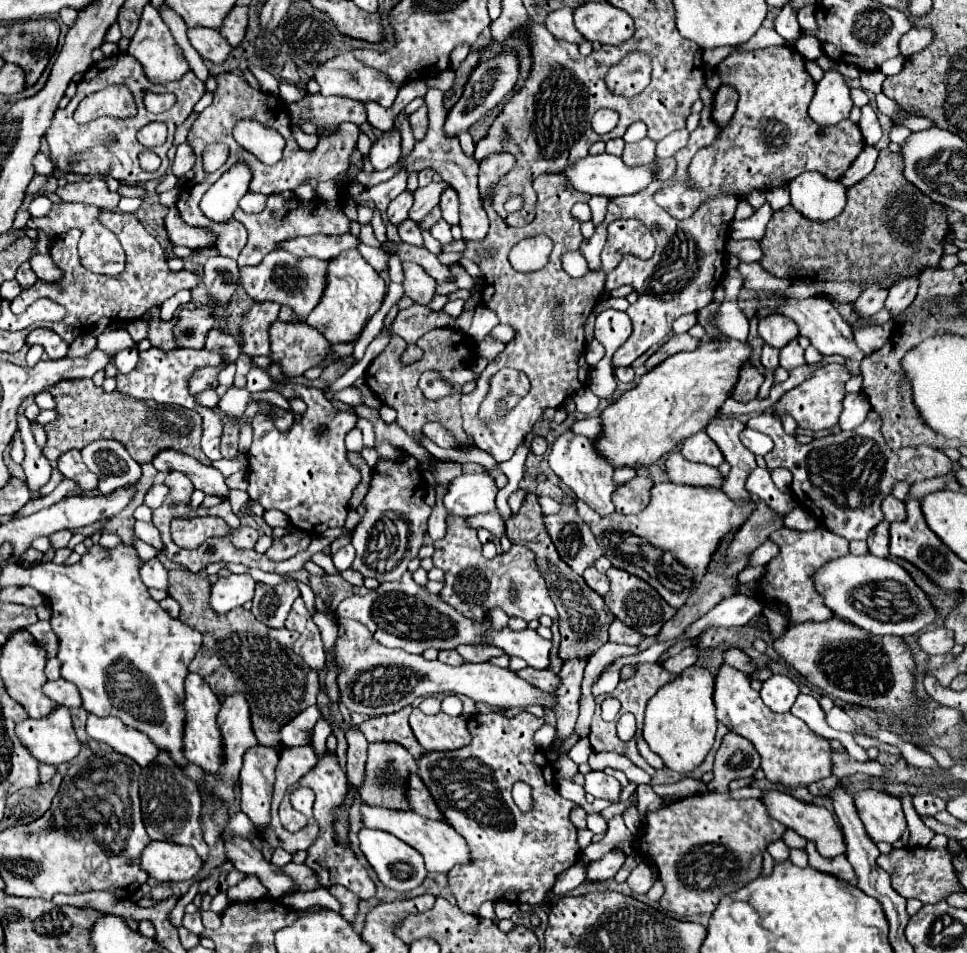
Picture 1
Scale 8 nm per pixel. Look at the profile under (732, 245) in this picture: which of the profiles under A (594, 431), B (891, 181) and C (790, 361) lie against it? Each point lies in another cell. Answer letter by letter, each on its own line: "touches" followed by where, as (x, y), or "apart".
A: apart
B: touches (761, 250)
C: apart

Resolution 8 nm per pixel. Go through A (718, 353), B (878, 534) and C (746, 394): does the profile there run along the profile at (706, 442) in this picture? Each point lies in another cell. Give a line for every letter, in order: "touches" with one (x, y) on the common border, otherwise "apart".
A: touches (689, 436)
B: apart
C: apart

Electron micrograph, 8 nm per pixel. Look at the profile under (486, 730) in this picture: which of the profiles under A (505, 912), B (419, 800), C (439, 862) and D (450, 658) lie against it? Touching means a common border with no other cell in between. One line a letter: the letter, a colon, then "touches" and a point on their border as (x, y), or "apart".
A: touches (506, 901)
B: touches (431, 795)
C: touches (465, 841)
D: apart

